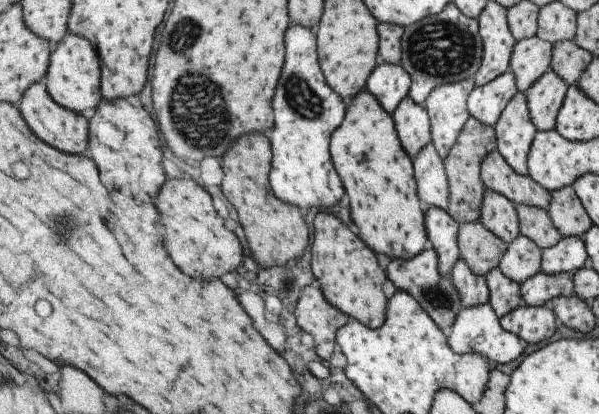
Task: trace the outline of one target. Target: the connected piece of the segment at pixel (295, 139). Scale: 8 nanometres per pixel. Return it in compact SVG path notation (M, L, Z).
M289 25L285 31L285 63L281 67L279 83L271 101L273 109L273 127L267 139L272 153L268 185L273 197L295 207L308 210L311 207L331 207L343 195L343 185L333 169L328 146L333 131L341 125L344 117L344 105L339 95L335 95L323 79L316 57L316 41L313 33L305 27Z

